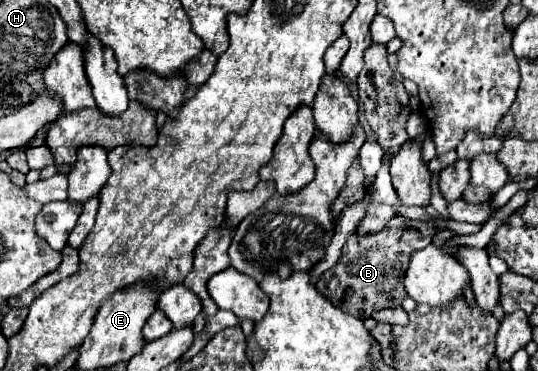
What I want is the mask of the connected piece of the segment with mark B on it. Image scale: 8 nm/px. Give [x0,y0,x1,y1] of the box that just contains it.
[316,216,436,318]

